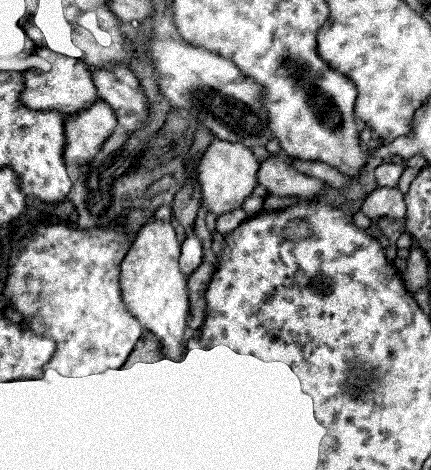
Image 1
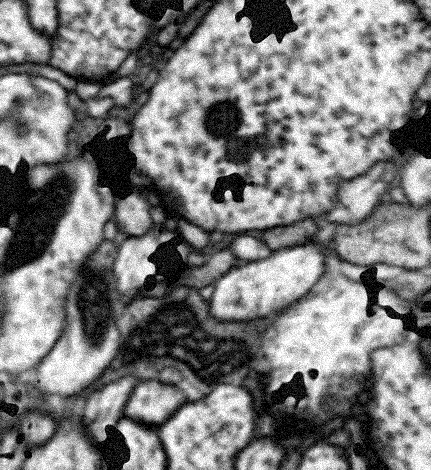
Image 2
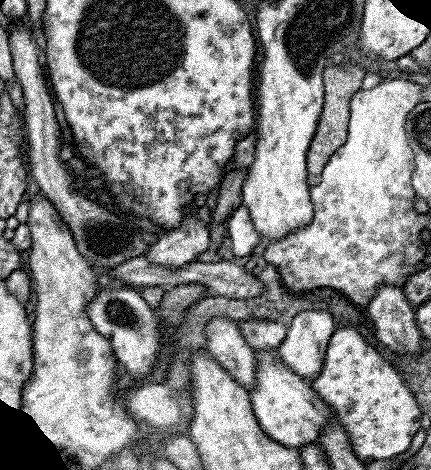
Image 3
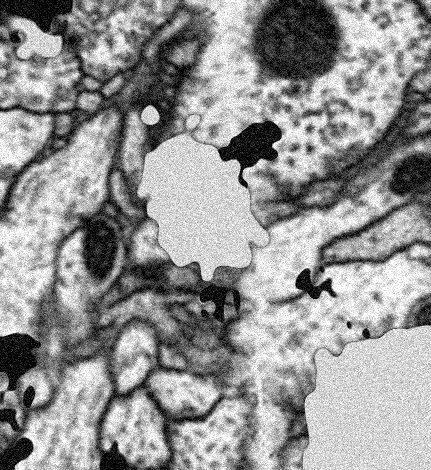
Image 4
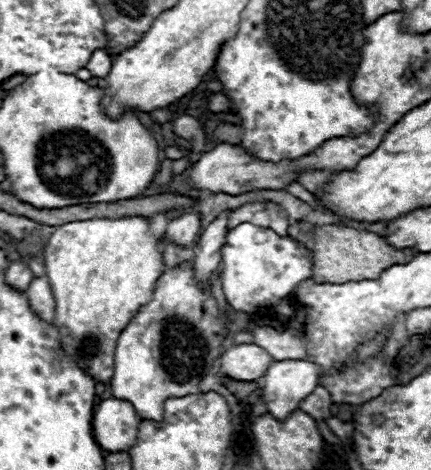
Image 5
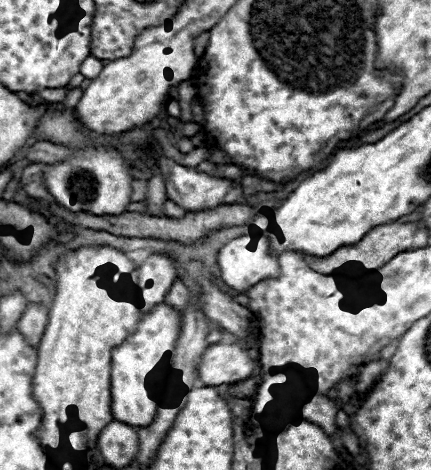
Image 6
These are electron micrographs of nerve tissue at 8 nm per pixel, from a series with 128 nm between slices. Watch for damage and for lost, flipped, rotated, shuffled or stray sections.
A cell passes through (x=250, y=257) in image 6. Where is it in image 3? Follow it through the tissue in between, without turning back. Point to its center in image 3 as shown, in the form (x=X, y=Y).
(x=245, y=235)

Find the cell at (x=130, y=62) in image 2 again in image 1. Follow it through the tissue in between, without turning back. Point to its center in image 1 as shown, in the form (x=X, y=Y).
(x=408, y=175)

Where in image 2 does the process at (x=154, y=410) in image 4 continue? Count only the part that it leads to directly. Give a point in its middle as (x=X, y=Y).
(x=134, y=459)

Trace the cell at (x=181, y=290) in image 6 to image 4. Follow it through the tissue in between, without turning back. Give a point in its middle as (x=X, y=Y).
(x=170, y=360)

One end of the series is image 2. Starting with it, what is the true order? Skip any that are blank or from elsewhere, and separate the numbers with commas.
2, 1, 4, 3, 6, 5

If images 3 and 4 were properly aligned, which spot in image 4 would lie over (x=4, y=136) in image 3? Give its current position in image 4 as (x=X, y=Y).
(x=149, y=20)

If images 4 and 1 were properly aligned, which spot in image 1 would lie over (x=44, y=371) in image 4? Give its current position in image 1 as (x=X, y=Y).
(x=163, y=27)

